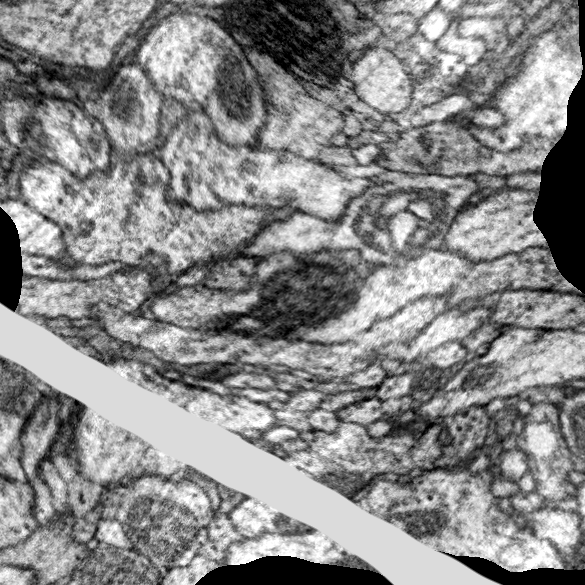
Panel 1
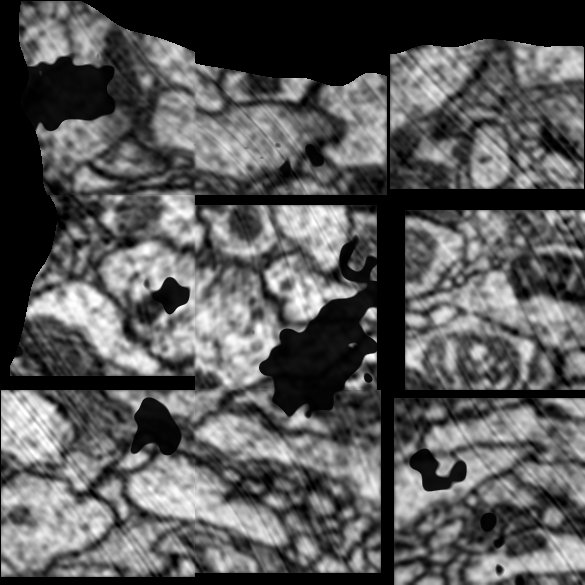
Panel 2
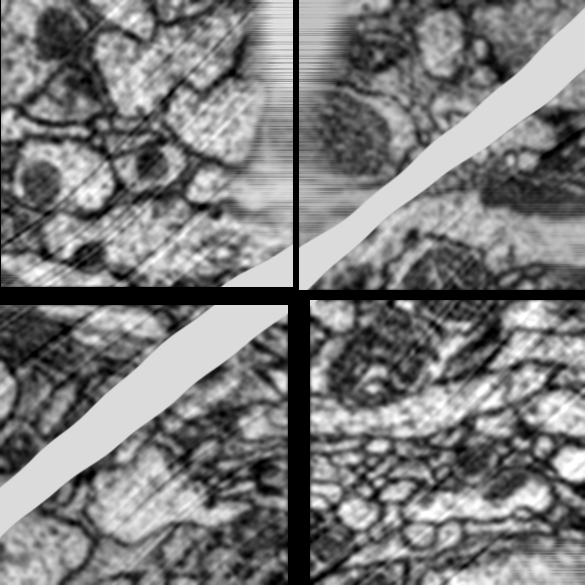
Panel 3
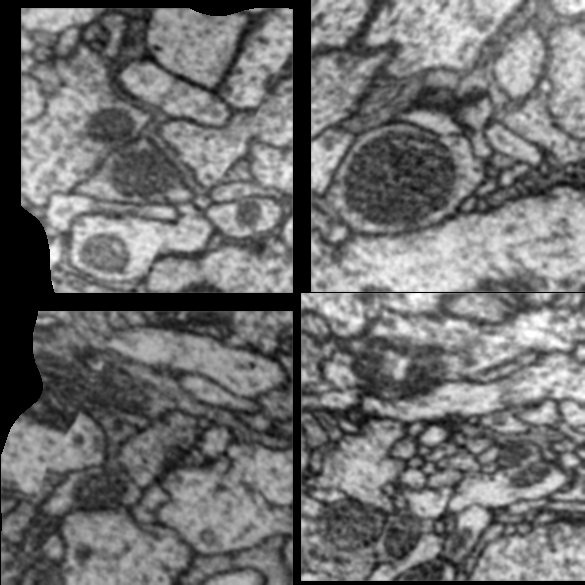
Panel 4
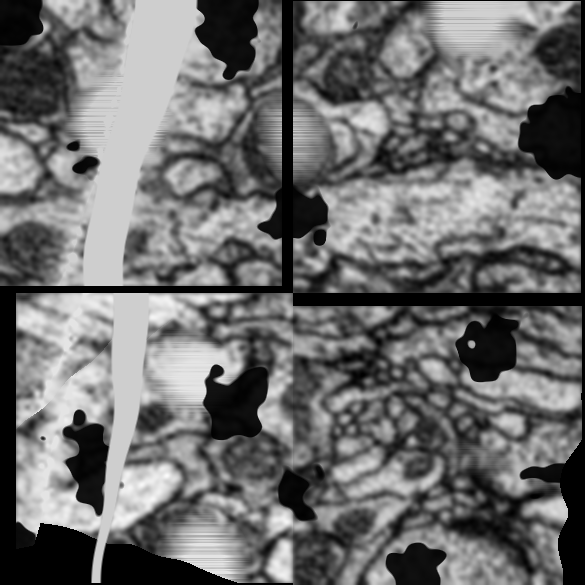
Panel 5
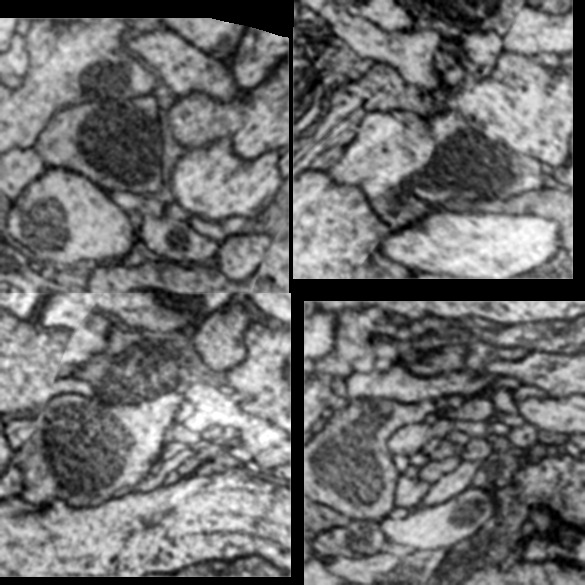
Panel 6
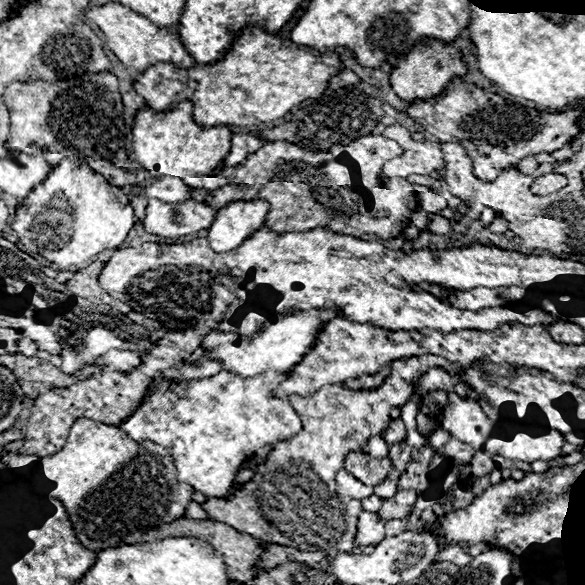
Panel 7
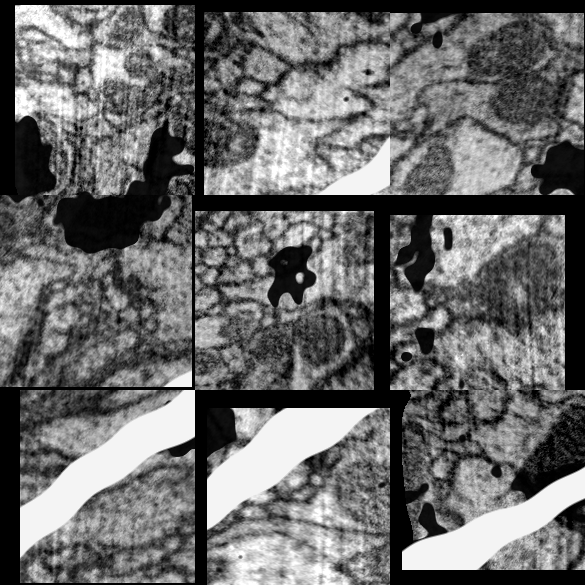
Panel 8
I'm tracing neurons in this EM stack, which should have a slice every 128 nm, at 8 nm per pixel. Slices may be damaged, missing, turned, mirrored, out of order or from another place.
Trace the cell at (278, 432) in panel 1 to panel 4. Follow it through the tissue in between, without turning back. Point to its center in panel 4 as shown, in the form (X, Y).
(427, 504)

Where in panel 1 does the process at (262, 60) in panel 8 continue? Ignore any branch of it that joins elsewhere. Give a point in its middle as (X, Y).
(233, 276)

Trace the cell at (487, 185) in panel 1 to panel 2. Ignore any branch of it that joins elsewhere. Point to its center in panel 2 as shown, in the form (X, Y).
(546, 374)

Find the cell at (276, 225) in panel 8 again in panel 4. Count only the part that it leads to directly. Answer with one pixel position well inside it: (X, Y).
(488, 456)

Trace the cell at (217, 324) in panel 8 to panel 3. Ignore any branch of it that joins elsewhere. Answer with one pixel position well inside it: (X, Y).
(497, 499)

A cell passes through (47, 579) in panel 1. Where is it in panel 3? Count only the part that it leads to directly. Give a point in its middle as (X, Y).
(108, 561)

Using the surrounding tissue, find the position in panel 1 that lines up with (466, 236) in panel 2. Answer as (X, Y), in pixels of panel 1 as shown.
(351, 111)

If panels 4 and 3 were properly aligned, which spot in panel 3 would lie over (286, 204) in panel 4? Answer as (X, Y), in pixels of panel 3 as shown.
(192, 158)

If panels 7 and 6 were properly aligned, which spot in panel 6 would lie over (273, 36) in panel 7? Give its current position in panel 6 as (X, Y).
(36, 319)

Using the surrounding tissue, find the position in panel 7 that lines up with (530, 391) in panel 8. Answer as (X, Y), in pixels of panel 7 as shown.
(101, 420)

